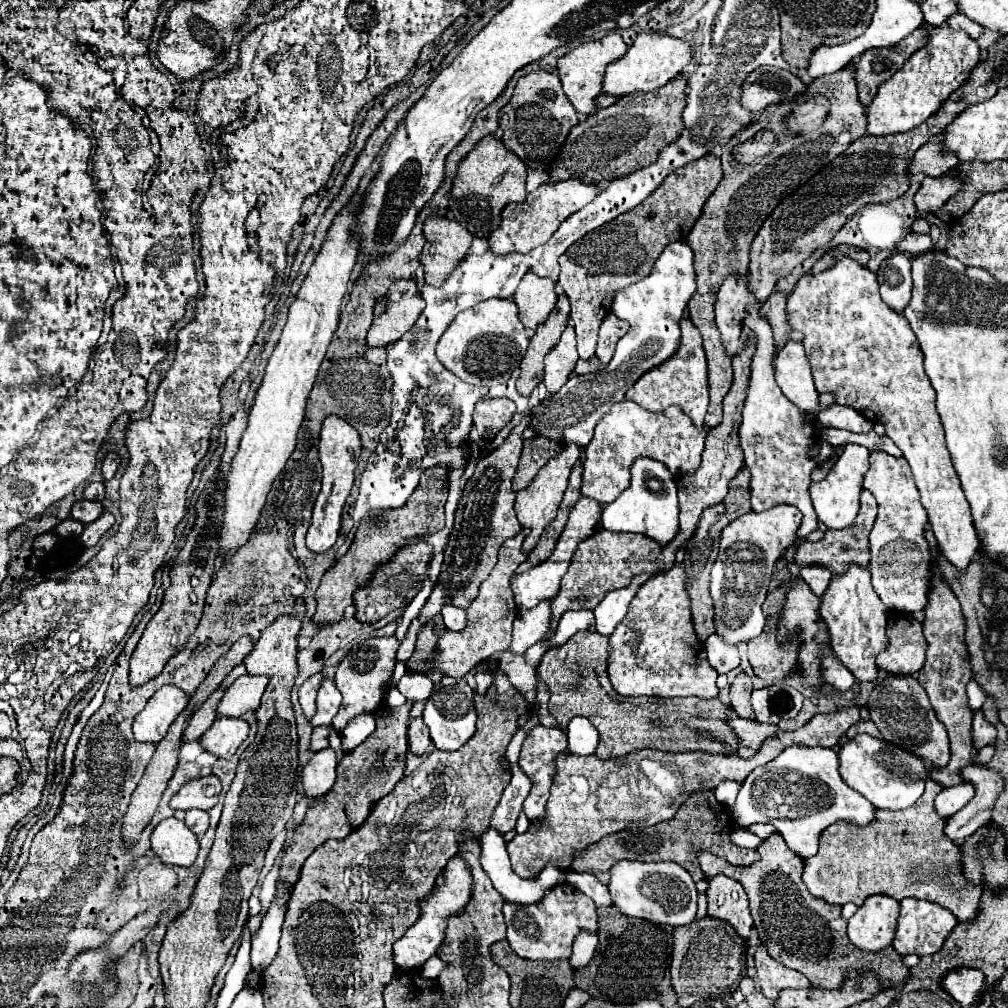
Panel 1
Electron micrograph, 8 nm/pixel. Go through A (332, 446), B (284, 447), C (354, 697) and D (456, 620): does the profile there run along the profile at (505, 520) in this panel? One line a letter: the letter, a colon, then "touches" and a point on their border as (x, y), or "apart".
A: apart
B: apart
C: touches (396, 652)
D: touches (451, 604)

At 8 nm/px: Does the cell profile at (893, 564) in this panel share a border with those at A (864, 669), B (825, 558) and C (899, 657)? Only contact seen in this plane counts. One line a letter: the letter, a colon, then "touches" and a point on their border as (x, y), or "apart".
A: touches (876, 592)
B: touches (873, 523)
C: touches (902, 611)

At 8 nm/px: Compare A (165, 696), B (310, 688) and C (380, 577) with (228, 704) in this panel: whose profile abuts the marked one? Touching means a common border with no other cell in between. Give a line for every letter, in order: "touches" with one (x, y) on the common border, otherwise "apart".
A: apart
B: apart
C: apart

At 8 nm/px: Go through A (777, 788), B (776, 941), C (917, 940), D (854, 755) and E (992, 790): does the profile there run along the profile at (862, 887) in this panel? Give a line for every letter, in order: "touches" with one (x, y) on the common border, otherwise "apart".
A: touches (836, 822)
B: touches (811, 892)
C: touches (935, 904)
D: touches (908, 806)
E: touches (948, 836)

